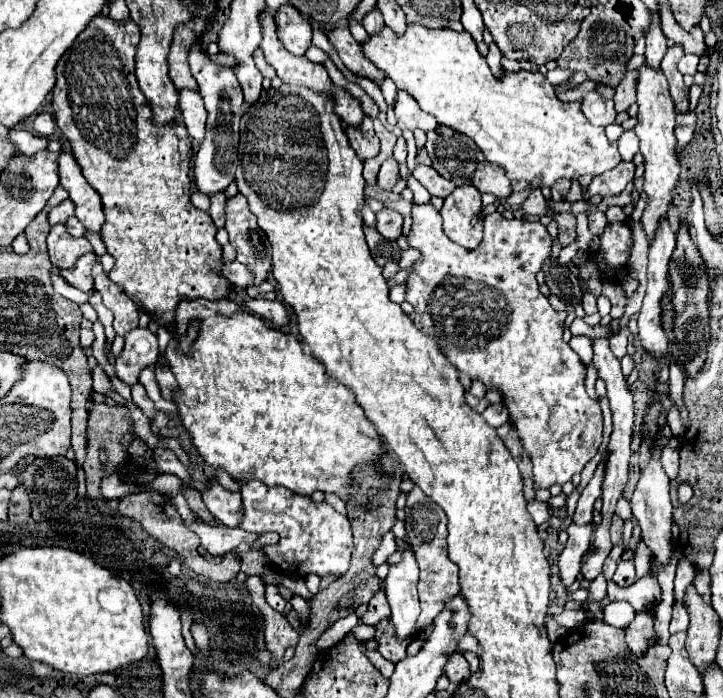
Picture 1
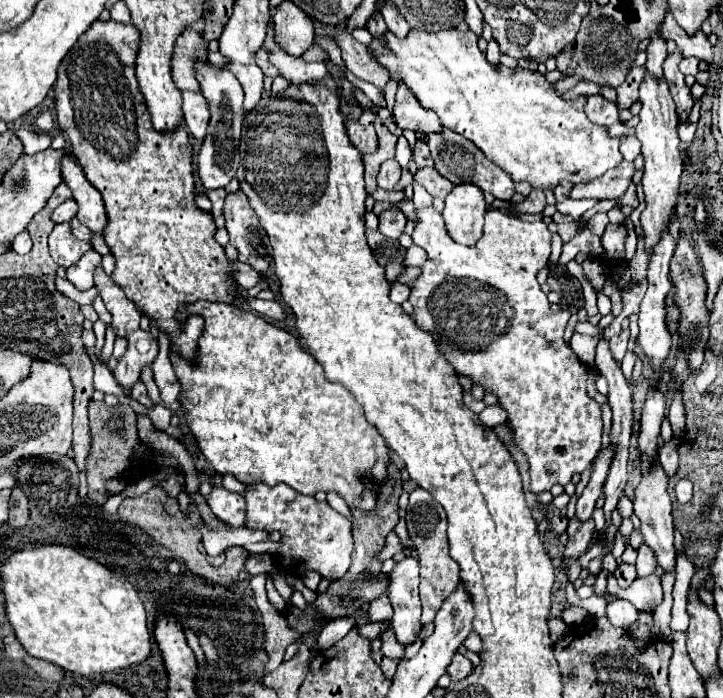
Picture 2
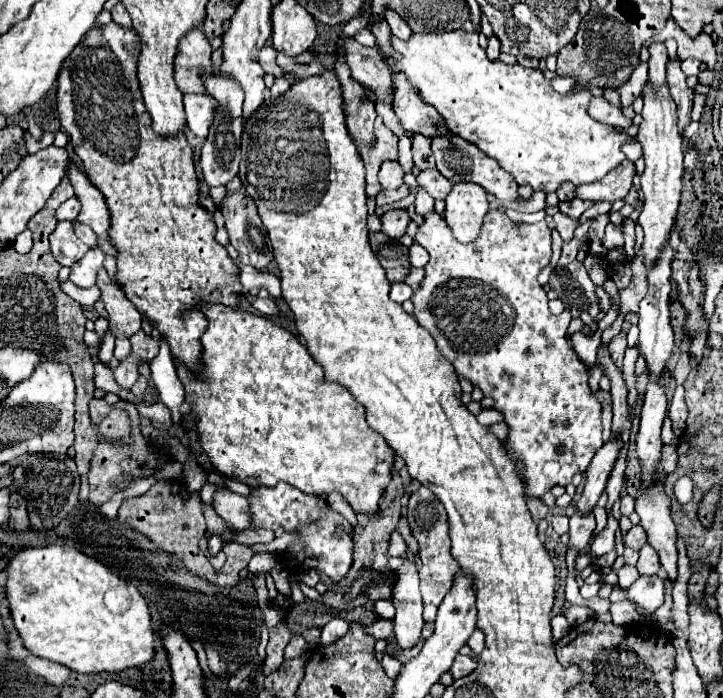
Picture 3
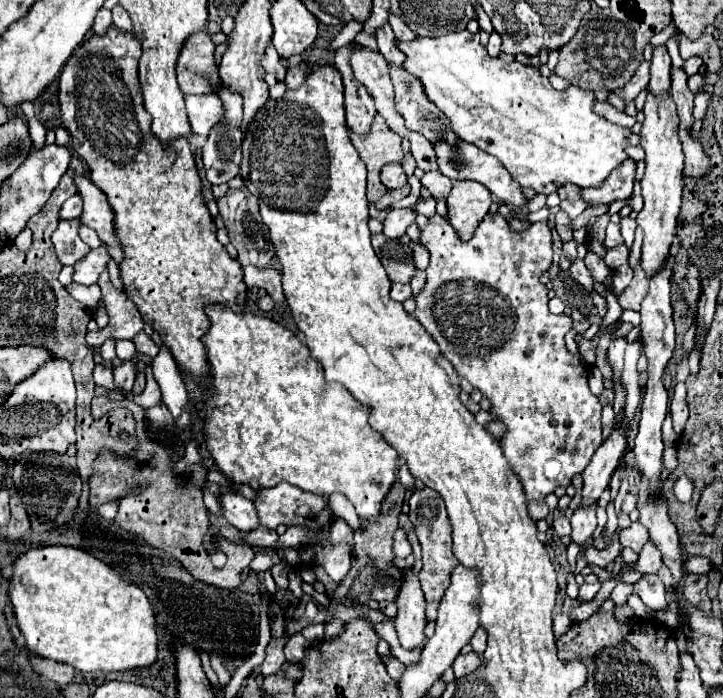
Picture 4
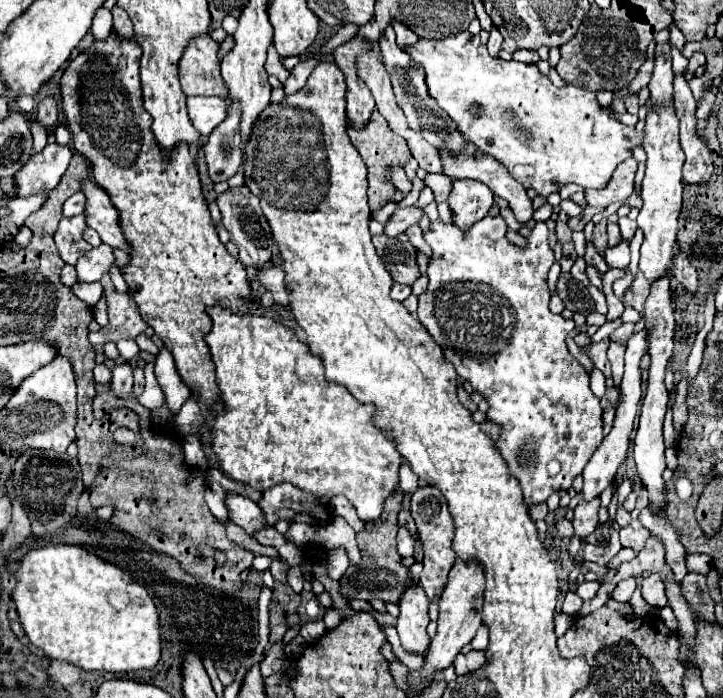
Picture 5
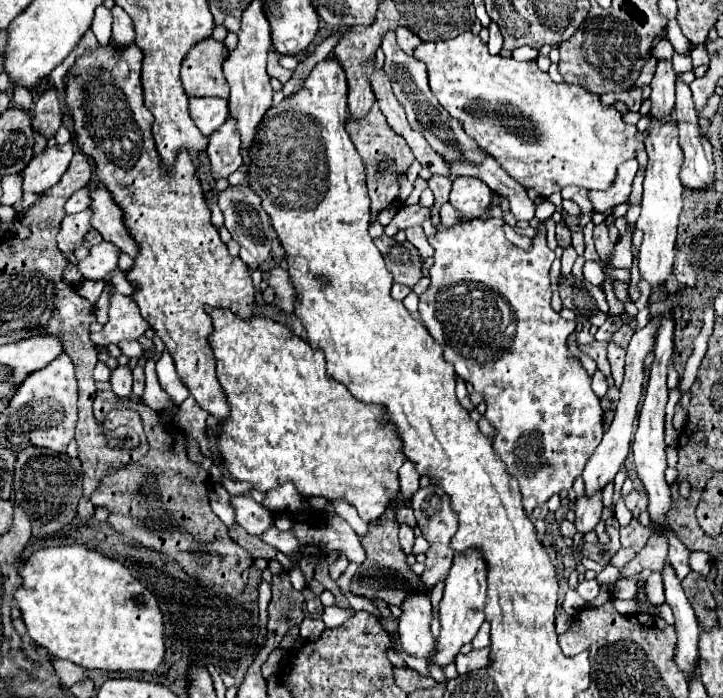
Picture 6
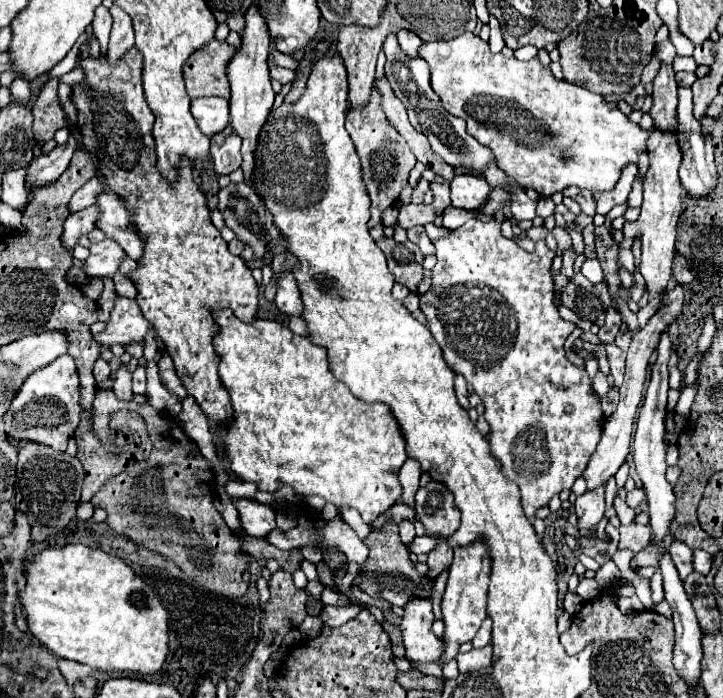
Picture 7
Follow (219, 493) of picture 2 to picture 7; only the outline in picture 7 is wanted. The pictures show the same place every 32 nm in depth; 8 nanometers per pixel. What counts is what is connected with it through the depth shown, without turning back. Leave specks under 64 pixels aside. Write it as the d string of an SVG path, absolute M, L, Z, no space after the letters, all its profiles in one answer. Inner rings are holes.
M238 498L236 510L238 510L242 528L254 538L264 538L276 526L276 522L274 522L276 512L272 512L272 508L268 508L266 504L260 504L252 498Z

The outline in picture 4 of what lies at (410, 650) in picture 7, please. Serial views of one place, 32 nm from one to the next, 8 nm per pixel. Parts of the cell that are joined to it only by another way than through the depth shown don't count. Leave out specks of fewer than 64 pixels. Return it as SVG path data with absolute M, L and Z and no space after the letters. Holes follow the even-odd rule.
M412 566L404 568L402 574L402 586L398 590L398 596L394 600L398 606L398 614L394 618L396 634L402 644L402 648L422 648L424 646L424 594L420 592L418 576L412 572Z

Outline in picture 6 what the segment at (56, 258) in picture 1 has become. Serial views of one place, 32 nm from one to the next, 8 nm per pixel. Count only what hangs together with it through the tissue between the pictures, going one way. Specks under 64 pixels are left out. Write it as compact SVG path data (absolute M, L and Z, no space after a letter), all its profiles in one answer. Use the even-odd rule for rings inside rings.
M88 210L84 212L78 212L76 216L66 216L62 222L60 222L60 232L56 236L56 242L58 242L58 248L60 252L64 254L64 258L70 262L70 264L76 264L76 256L74 256L74 250L78 246L86 246L90 248L90 244L86 244L84 240L84 234L88 232Z

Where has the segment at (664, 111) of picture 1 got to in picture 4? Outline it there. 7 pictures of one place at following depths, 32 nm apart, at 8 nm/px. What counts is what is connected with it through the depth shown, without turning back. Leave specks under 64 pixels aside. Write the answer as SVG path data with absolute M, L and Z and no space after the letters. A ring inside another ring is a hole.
M648 90L646 104L644 104L644 122L640 130L640 144L646 152L646 172L640 180L642 184L642 198L644 208L638 214L638 226L644 230L644 244L642 244L642 268L646 276L652 276L660 264L664 264L664 256L670 252L670 242L676 232L676 218L680 212L680 198L682 198L682 168L684 168L684 152L678 138L678 114L676 104L668 94L654 96Z

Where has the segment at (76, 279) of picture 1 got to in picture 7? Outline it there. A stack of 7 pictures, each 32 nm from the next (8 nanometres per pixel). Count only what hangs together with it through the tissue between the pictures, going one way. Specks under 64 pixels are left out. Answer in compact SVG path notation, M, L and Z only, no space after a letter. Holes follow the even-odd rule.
M84 236L84 240L80 240L80 242L82 242L82 246L86 246L90 250L90 256L82 264L82 272L86 276L104 278L104 276L112 276L118 270L120 260L124 258L124 250L114 240L102 240L98 244L92 244Z

